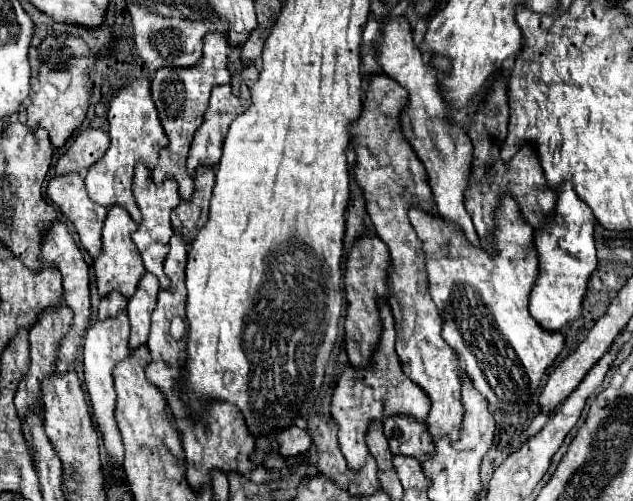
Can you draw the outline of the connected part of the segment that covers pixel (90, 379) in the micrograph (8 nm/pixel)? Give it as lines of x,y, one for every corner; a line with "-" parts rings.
119,313
115,319
107,319
107,321
97,321
95,325
91,325
85,333
85,341
83,341
83,365
85,365
85,385
89,391
89,399
91,399
91,407
93,407
93,415
97,421
97,427
101,431
103,437
103,445
107,449
109,455
109,463
115,465
115,469
119,469
119,473
115,477
119,477
123,481
123,485
127,485
125,473
123,473
123,441
121,441
121,433
115,421
115,383
113,383
113,369
119,361
123,361
123,357
129,355
129,317
127,313

